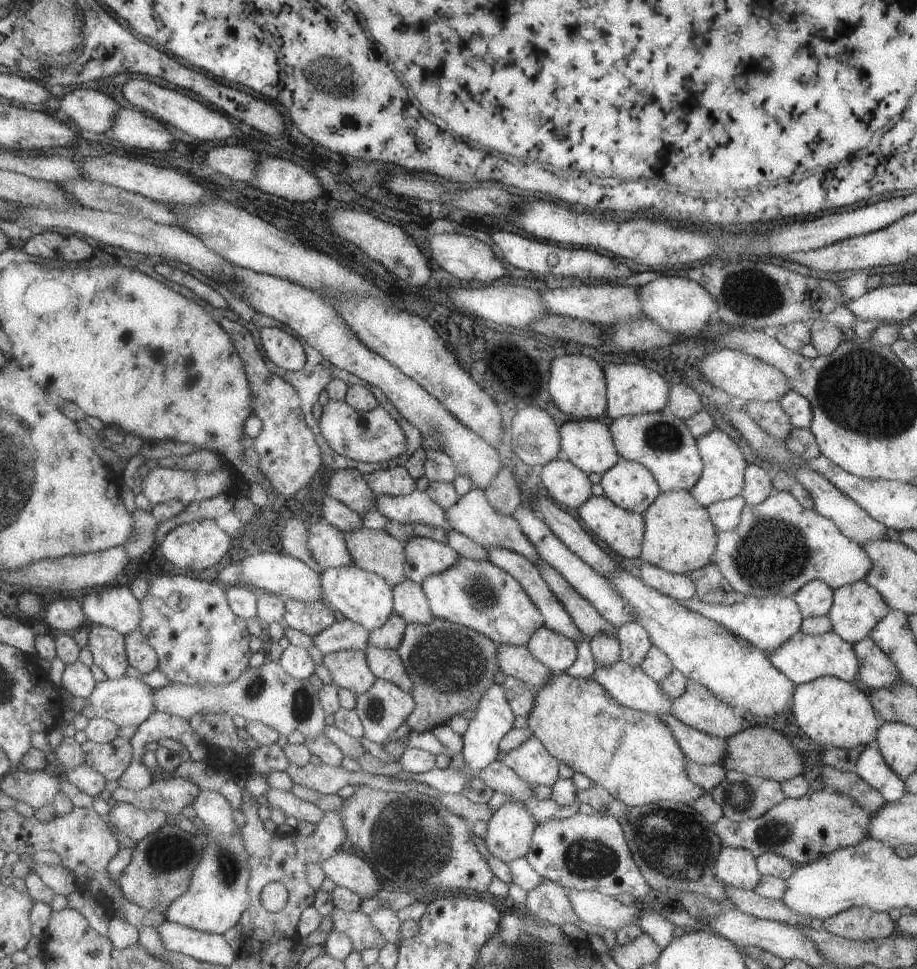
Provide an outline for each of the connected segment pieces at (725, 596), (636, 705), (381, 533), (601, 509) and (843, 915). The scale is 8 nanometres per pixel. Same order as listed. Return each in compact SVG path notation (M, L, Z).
M712 562L687 575L697 590L699 600L705 604L730 605L739 603L745 597L732 590L729 583L721 576L718 568Z
M621 659L615 664L609 664L607 668L605 666L597 666L597 662L594 663L595 669L590 677L602 685L619 704L624 707L631 707L636 711L645 711L653 715L663 714L663 712L673 715L673 712L669 712L672 698L669 698L669 696L663 698L661 692L659 692L657 682L651 680L641 670L640 666L629 666L629 664L625 664Z
M368 528L345 533L345 540L355 565L381 574L392 587L405 582L407 555L402 540L393 538L383 529Z
M591 495L591 498L578 508L578 514L581 522L591 530L591 534L599 538L603 544L607 544L615 554L623 558L637 558L641 555L644 530L642 513L627 512L627 509L619 508L605 495Z
M851 907L821 921L821 928L845 940L869 942L892 934L895 924L887 911Z

